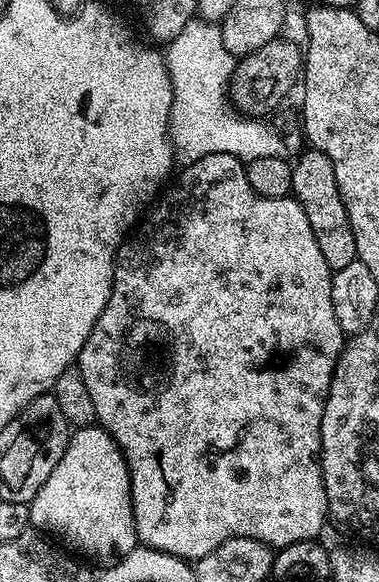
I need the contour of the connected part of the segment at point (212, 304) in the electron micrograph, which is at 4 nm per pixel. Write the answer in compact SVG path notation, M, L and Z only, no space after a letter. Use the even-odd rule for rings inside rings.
M212 154L195 160L180 172L148 207L135 233L126 237L117 250L117 259L113 261L113 291L107 308L95 320L95 328L91 328L91 336L87 336L75 363L95 404L96 425L102 426L115 440L129 469L138 543L176 558L196 560L232 538L250 538L271 548L314 541L327 523L329 513L321 475L323 408L333 369L347 341L347 335L339 328L339 320L335 320L335 308L331 308L333 271L327 260L323 260L323 252L315 244L315 232L311 232L311 224L307 224L307 216L299 203L292 196L264 198L256 194L251 184L247 184L242 159Z

